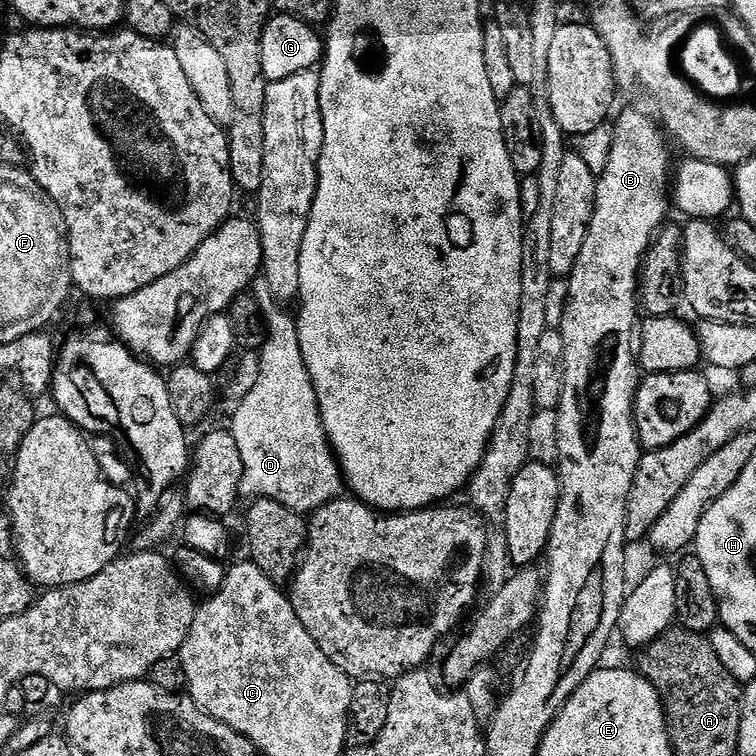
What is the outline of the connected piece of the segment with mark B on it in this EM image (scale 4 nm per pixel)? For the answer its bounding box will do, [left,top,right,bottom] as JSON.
[558,112,670,360]

